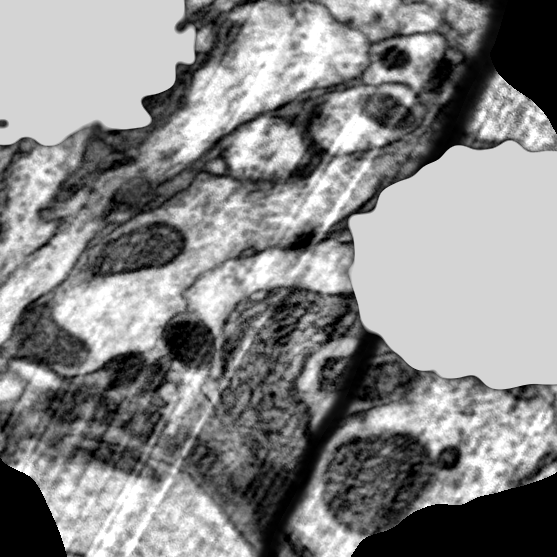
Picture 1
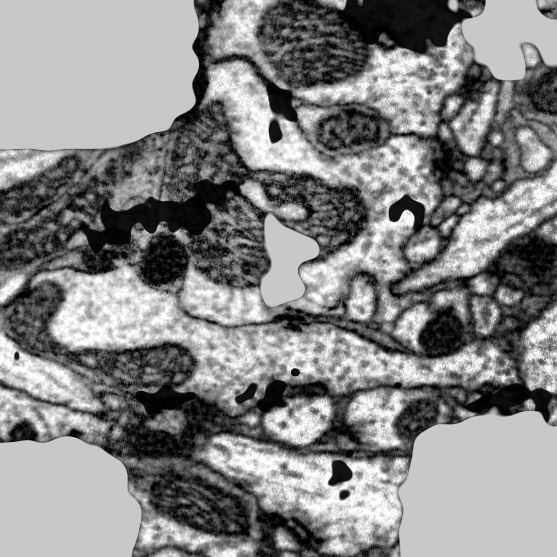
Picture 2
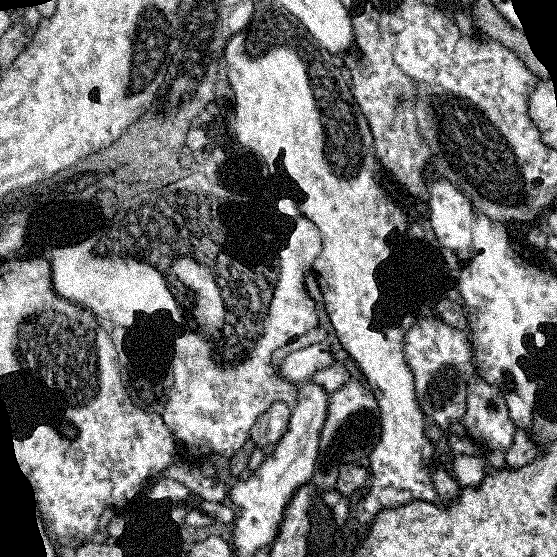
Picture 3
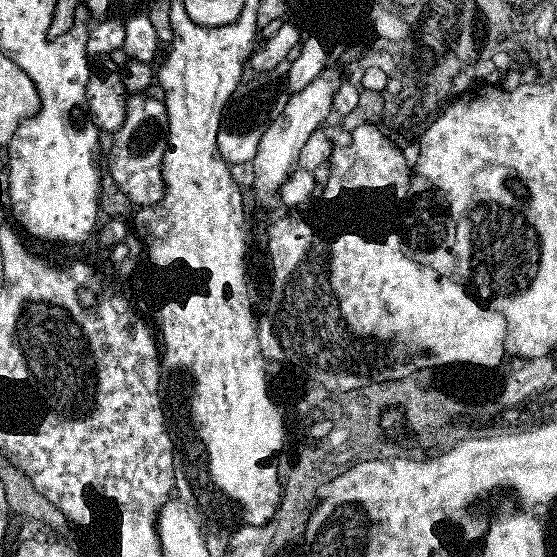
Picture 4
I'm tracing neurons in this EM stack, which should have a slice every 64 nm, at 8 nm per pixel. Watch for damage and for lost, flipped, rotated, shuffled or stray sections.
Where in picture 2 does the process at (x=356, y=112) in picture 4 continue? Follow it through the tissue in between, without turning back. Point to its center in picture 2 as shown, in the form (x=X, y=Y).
(x=449, y=204)

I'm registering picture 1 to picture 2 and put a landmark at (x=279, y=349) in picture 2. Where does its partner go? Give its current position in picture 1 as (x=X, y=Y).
(x=272, y=220)

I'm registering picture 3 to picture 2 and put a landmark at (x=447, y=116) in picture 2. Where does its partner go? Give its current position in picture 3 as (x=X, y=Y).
(x=152, y=475)

